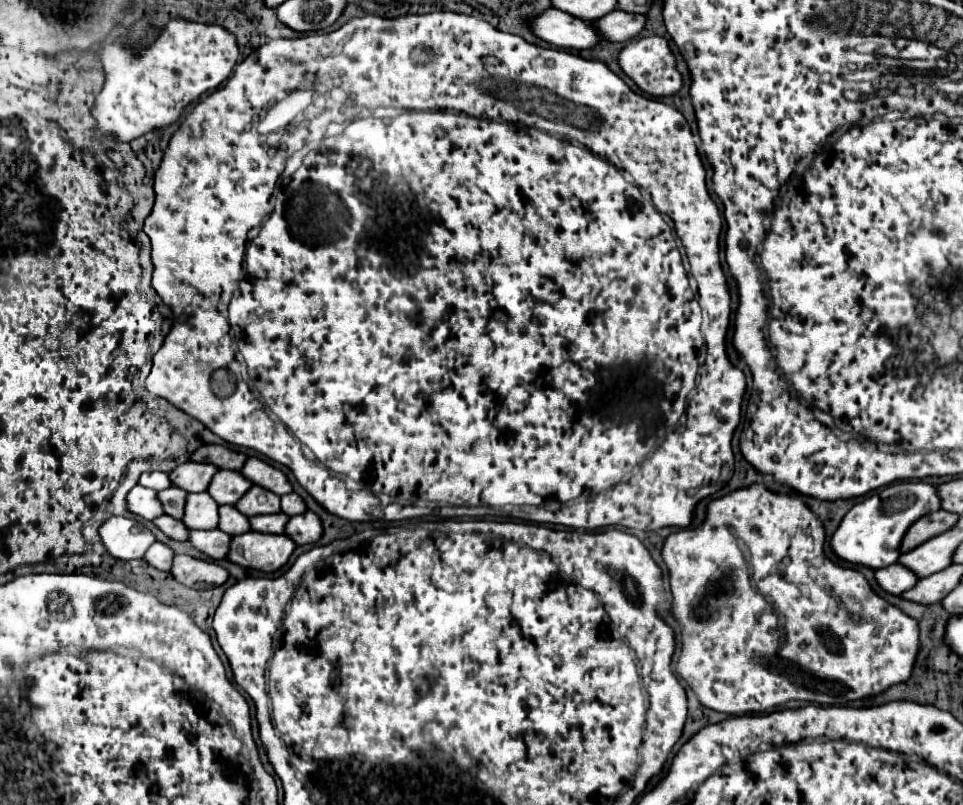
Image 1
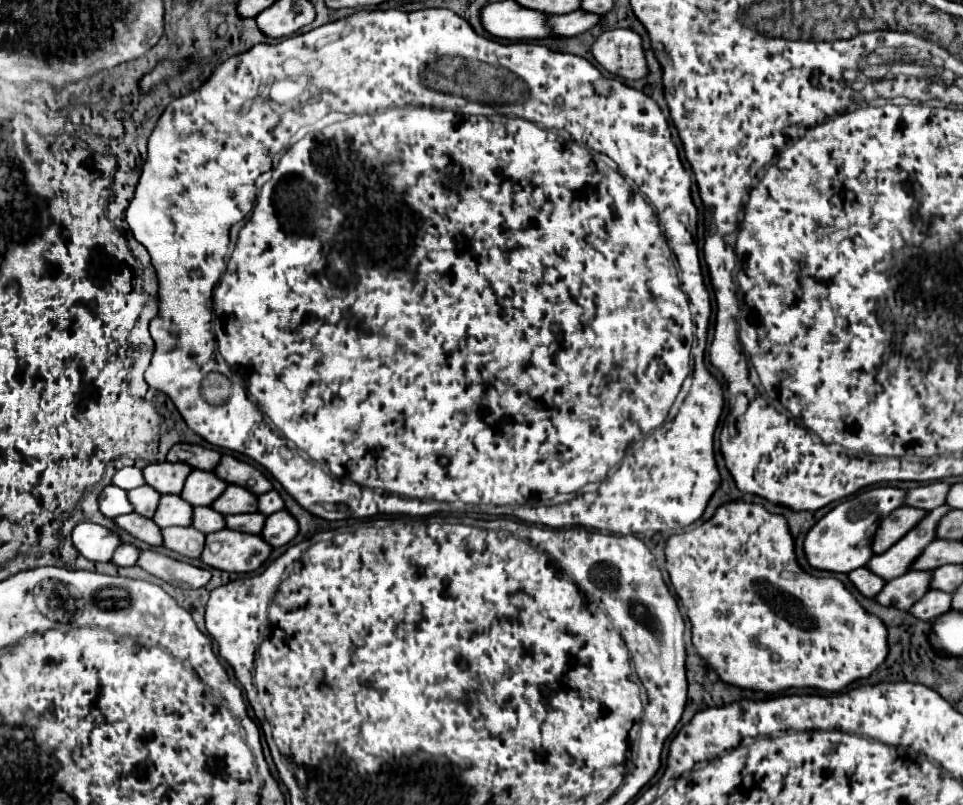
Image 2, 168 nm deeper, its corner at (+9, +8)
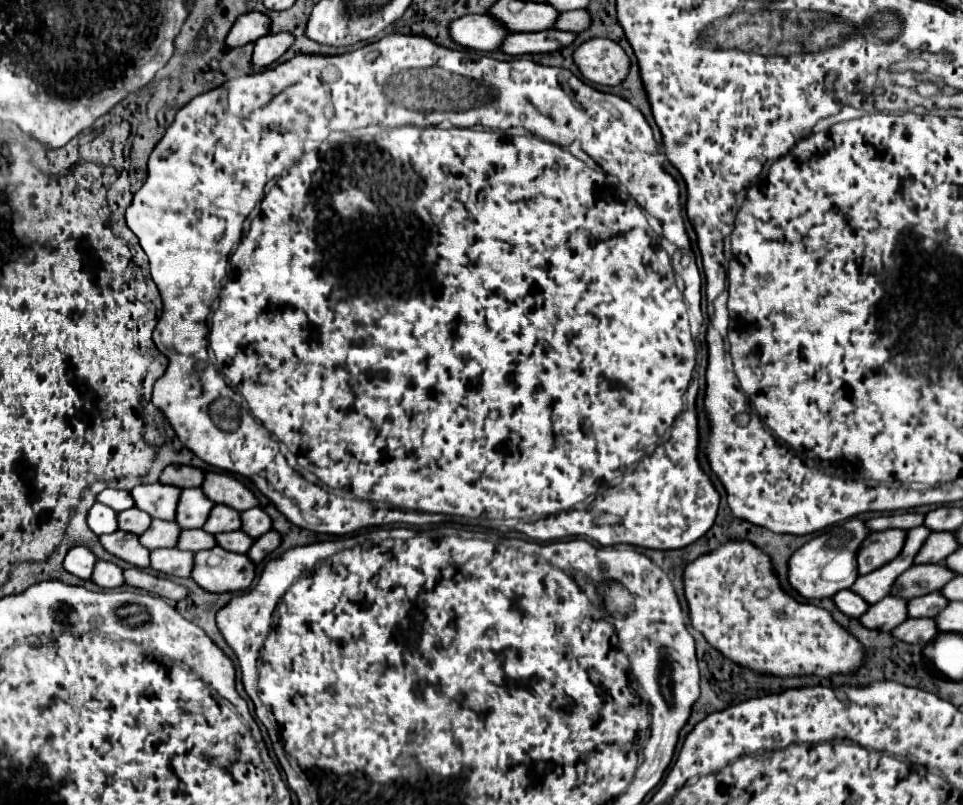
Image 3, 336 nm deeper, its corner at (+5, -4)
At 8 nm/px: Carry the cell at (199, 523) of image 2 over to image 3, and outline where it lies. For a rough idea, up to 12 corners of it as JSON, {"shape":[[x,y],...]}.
{"shape":[[182,530],[178,548],[200,552],[216,546],[216,538],[198,530]]}

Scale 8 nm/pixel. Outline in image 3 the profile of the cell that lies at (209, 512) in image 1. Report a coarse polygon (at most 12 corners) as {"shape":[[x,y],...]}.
{"shape":[[152,520],[140,542],[174,548],[182,528],[174,520]]}

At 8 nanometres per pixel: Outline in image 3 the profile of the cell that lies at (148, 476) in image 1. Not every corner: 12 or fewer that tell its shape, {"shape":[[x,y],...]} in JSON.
{"shape":[[102,490],[96,500],[116,512],[134,506],[130,492]]}

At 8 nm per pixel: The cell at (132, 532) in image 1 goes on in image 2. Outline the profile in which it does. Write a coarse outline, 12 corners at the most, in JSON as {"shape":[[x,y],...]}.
{"shape":[[82,522],[72,544],[92,562],[108,562],[120,538]]}

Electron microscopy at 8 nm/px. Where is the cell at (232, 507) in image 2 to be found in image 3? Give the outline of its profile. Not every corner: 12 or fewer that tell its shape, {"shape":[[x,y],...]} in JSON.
{"shape":[[216,504],[204,530],[210,534],[242,528],[240,512]]}

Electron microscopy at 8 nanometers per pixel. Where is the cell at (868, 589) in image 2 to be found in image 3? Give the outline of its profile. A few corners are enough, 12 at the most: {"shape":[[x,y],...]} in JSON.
{"shape":[[842,590],[834,602],[852,618],[870,608],[862,596],[852,590]]}

